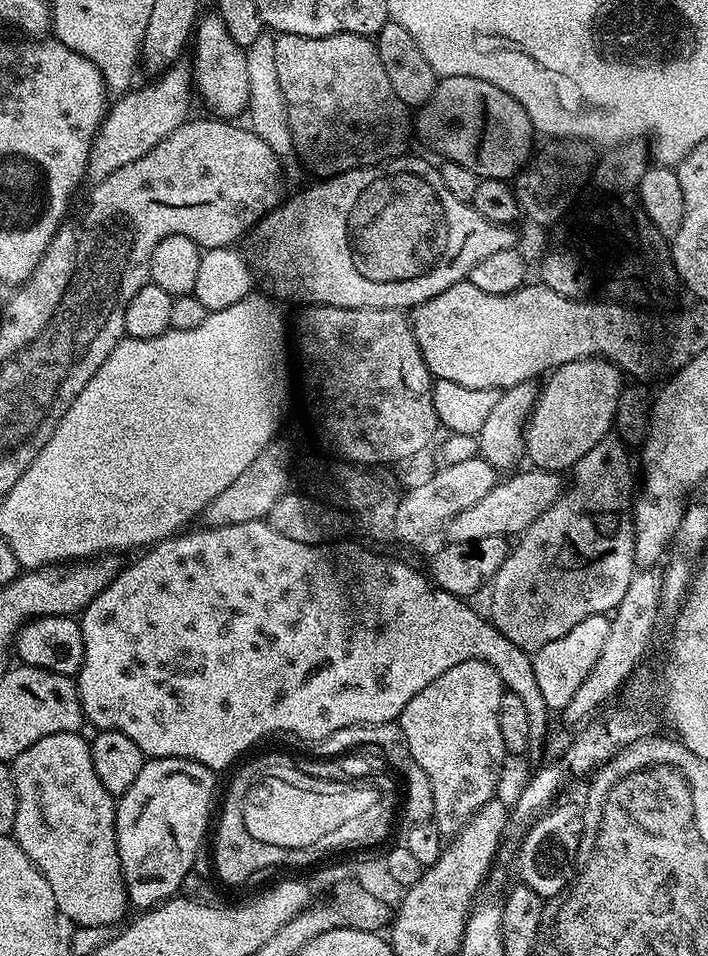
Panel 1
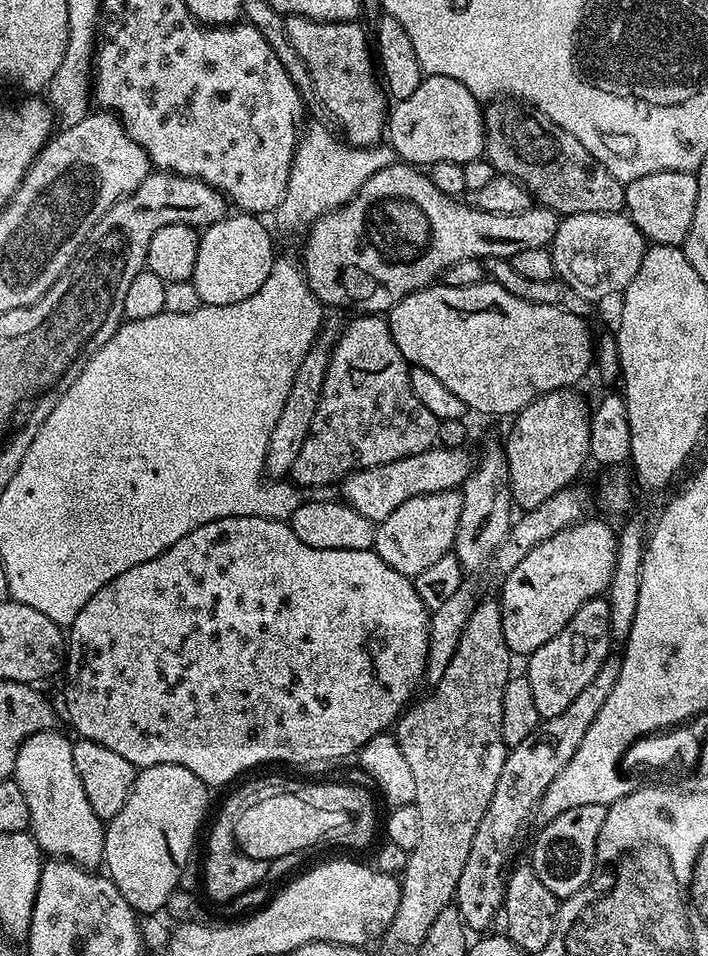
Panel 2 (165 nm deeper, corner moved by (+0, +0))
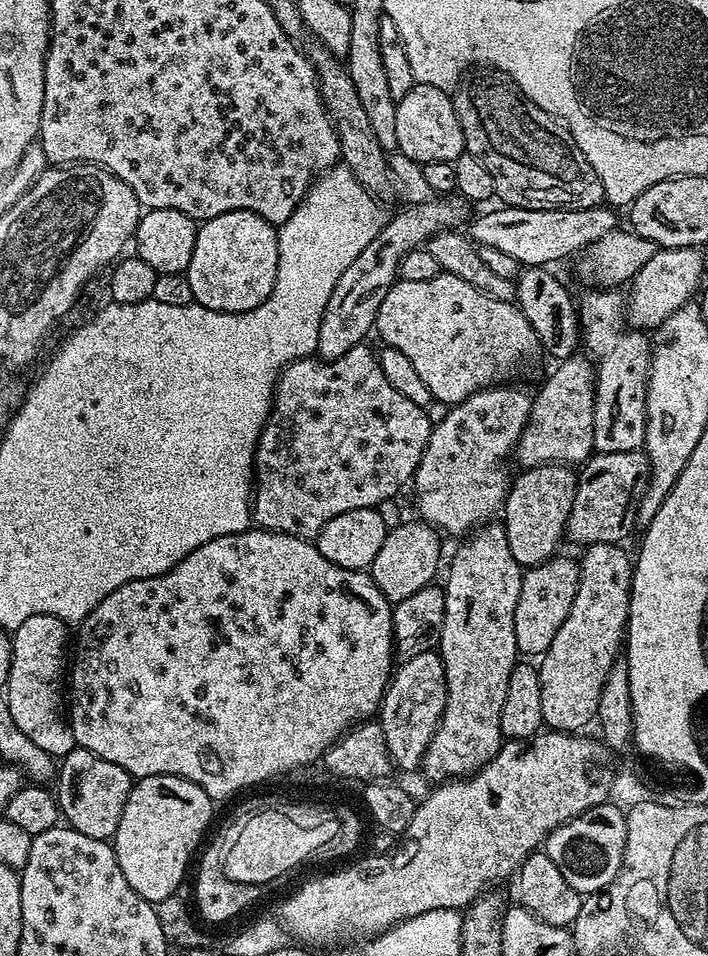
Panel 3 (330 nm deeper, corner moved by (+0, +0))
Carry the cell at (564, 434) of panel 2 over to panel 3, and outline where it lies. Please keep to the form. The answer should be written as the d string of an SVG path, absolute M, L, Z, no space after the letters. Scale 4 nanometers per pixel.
M539 464L536 468L523 469L519 474L517 480L515 477L509 483L502 523L510 554L514 554L521 566L529 569L557 555L559 548L556 547L566 536L570 506L574 506L578 476L567 464Z

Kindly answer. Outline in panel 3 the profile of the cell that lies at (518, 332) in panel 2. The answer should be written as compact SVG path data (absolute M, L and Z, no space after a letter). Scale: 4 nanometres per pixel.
M441 272L426 282L397 279L382 298L382 306L378 306L374 332L384 339L387 347L399 350L414 365L414 371L430 389L433 401L441 400L444 406L461 404L470 394L505 383L523 360L541 351L535 330L515 303L498 302L498 298L474 290L470 282L462 282L462 278L454 278L449 272Z

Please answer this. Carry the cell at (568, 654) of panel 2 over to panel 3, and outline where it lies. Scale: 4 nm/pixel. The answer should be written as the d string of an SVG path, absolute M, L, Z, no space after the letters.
M589 544L578 556L580 577L578 578L578 594L574 594L574 606L570 606L570 614L566 614L566 622L558 626L558 634L554 634L554 642L538 660L540 685L542 686L542 718L545 725L553 732L579 733L589 723L595 721L598 710L598 698L602 695L602 682L606 682L606 674L610 674L610 666L614 666L616 657L621 655L622 645L626 640L628 626L628 603L632 597L633 557L628 556L624 546L620 544Z

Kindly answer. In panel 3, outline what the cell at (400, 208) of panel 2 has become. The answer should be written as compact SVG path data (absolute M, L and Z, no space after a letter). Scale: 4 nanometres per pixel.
M608 206L551 208L550 210L499 207L471 221L471 239L480 248L494 246L494 250L502 250L502 254L510 254L510 258L518 258L521 266L548 266L551 265L551 260L564 260L572 255L575 257L588 245L618 228L616 216L612 213L615 211Z

